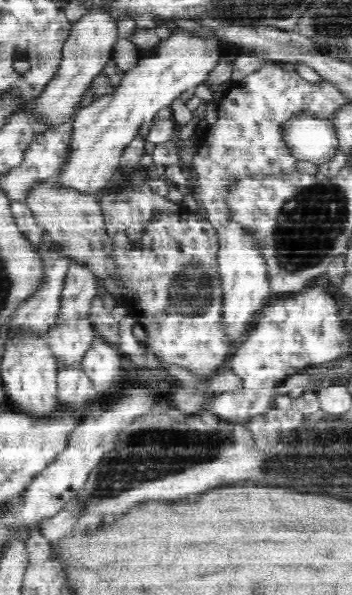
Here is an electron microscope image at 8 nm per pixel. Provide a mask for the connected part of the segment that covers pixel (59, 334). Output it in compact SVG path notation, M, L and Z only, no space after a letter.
M88 319L55 326L47 342L57 369L79 367L96 339L97 333Z

